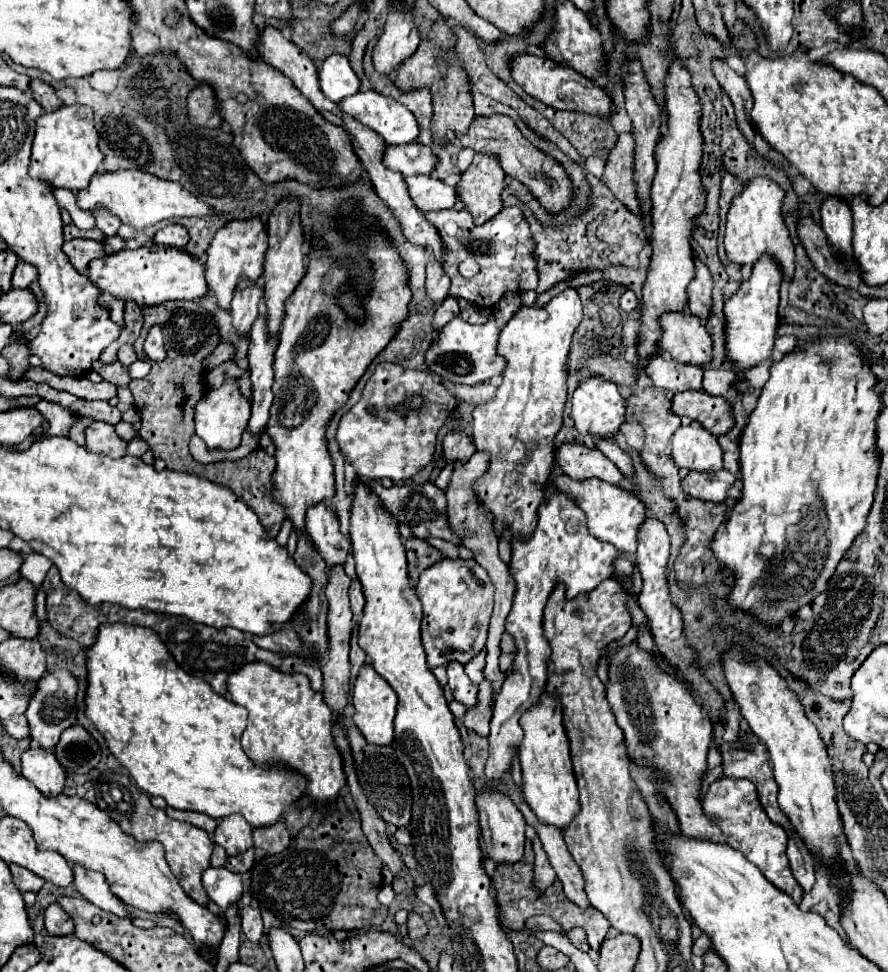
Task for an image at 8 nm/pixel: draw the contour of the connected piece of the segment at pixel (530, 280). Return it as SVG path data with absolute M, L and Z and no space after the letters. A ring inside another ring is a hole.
M518 206L504 208L492 220L482 226L472 222L472 214L468 210L440 210L428 212L426 218L436 226L440 238L444 240L444 272L452 278L450 294L456 298L464 298L478 308L494 308L498 300L506 292L522 294L526 290L536 290L538 270L534 262L534 238L530 226ZM466 258L472 258L480 264L480 272L466 280L458 272L458 264Z

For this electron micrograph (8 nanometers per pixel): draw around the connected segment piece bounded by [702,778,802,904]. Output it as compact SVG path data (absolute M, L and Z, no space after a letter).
M722 778L714 784L710 784L710 788L702 800L702 806L704 806L706 814L716 816L720 820L720 828L728 836L728 844L732 848L740 850L746 856L746 860L756 864L768 882L772 882L776 888L782 888L782 892L792 896L792 900L796 904L802 900L802 888L794 880L790 866L788 866L788 858L786 858L788 834L784 832L784 828L780 824L774 824L766 816L762 804L758 800L756 786L750 780Z

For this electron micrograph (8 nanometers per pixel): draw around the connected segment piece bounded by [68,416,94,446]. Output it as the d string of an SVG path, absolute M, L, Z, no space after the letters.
M80 416L80 420L76 422L76 424L72 424L72 428L68 430L68 438L70 440L74 440L78 446L84 446L84 430L88 428L88 424L92 424L94 422L94 418L90 418L90 416Z

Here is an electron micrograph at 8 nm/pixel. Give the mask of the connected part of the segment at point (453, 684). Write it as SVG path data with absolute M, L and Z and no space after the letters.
M460 662L448 664L448 686L458 702L462 702L466 708L472 708L476 704L476 692L478 686L470 682L470 678L464 672L464 666Z

